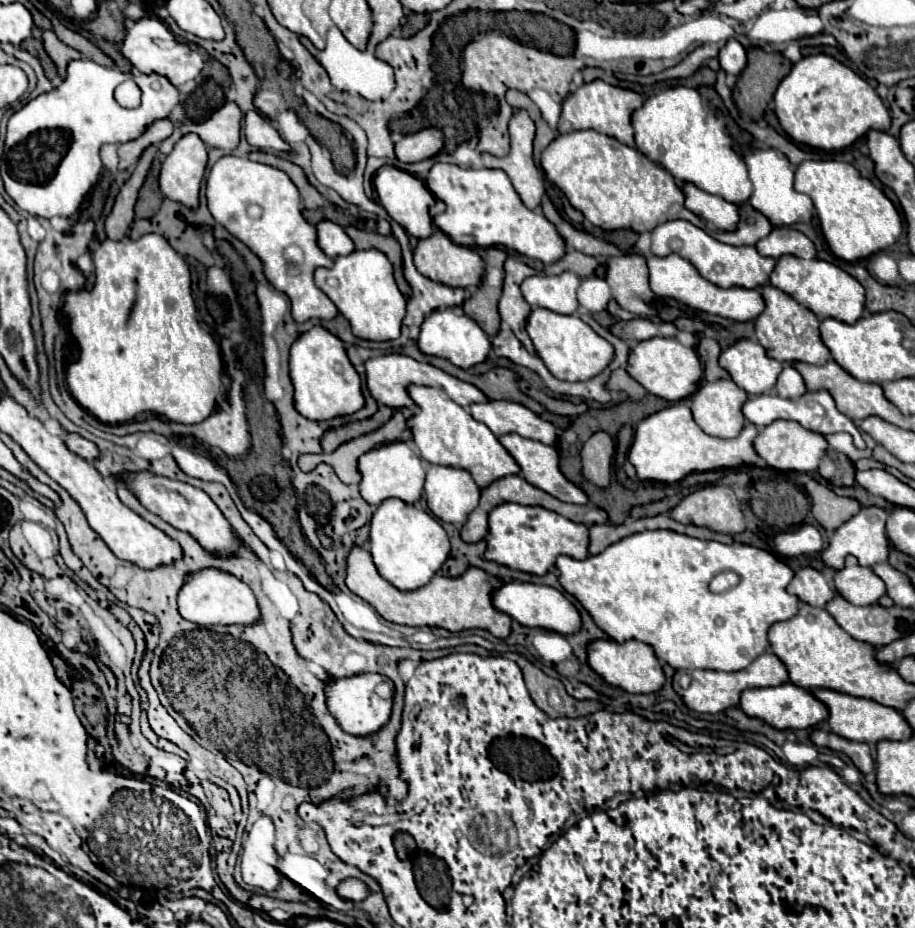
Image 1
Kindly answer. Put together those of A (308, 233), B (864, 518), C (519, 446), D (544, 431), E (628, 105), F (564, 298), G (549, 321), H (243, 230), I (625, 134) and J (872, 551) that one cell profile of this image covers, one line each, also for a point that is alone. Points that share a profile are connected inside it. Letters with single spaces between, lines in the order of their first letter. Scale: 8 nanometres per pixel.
A H
B J
C
D
E I
F
G

